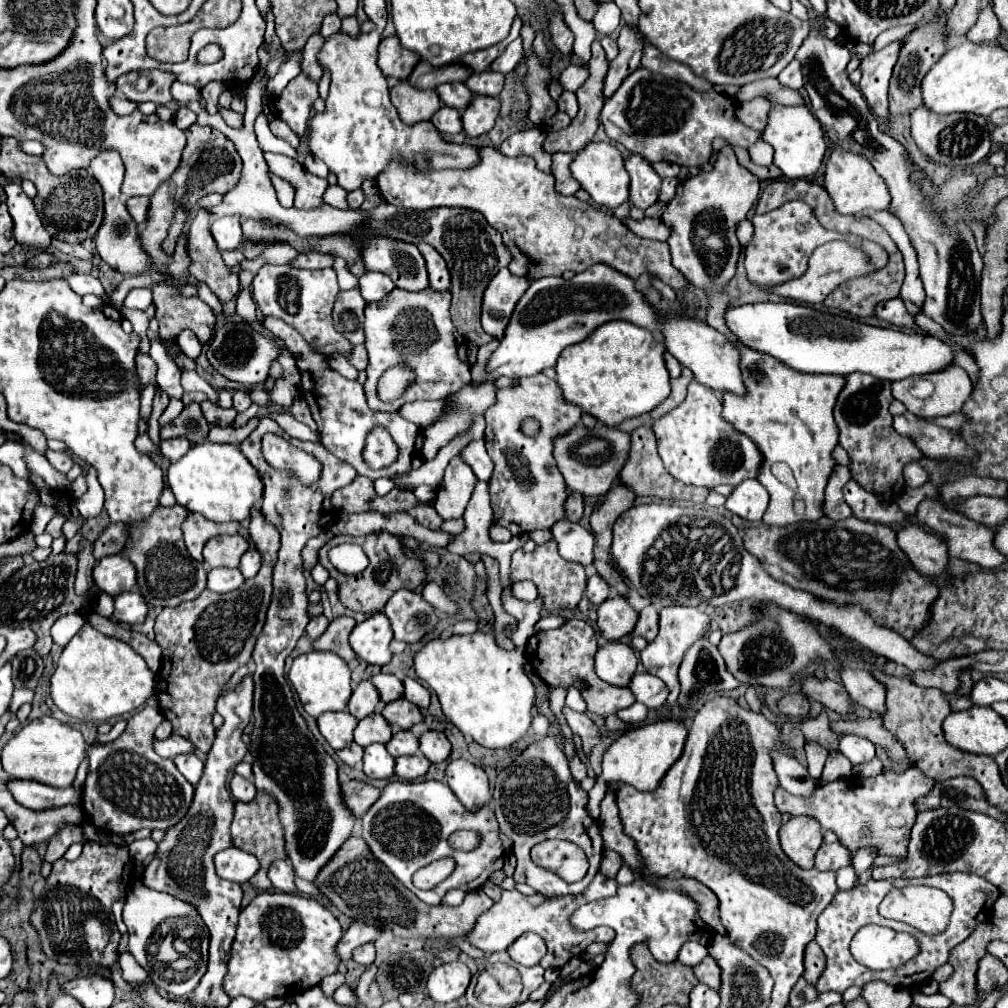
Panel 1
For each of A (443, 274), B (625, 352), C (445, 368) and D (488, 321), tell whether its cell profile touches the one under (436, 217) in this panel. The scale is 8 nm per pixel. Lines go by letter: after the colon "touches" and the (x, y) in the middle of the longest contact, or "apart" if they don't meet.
A: touches (446, 265)
B: apart
C: touches (452, 321)
D: touches (481, 305)

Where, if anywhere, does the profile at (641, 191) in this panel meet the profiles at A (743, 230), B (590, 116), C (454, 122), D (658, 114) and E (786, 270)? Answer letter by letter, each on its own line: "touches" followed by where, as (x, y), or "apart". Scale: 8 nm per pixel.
A: apart
B: apart
C: apart
D: touches (642, 157)
E: apart

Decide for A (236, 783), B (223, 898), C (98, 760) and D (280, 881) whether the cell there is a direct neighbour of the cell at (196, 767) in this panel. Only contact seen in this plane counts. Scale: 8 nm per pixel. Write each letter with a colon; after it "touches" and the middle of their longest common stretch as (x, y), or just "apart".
A: apart
B: touches (203, 771)
C: touches (182, 774)
D: apart

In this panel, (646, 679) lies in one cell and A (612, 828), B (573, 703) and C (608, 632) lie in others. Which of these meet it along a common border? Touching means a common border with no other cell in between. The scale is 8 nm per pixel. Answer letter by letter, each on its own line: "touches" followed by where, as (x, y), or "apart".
A: apart
B: apart
C: apart

